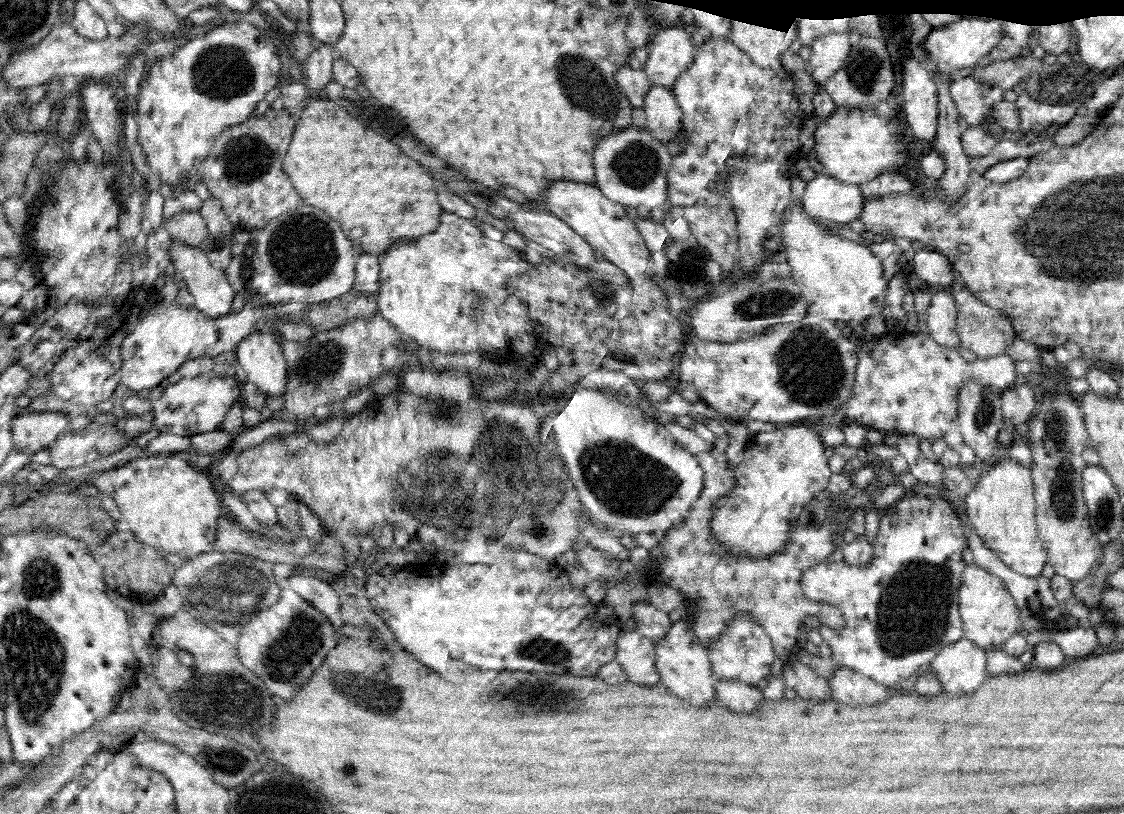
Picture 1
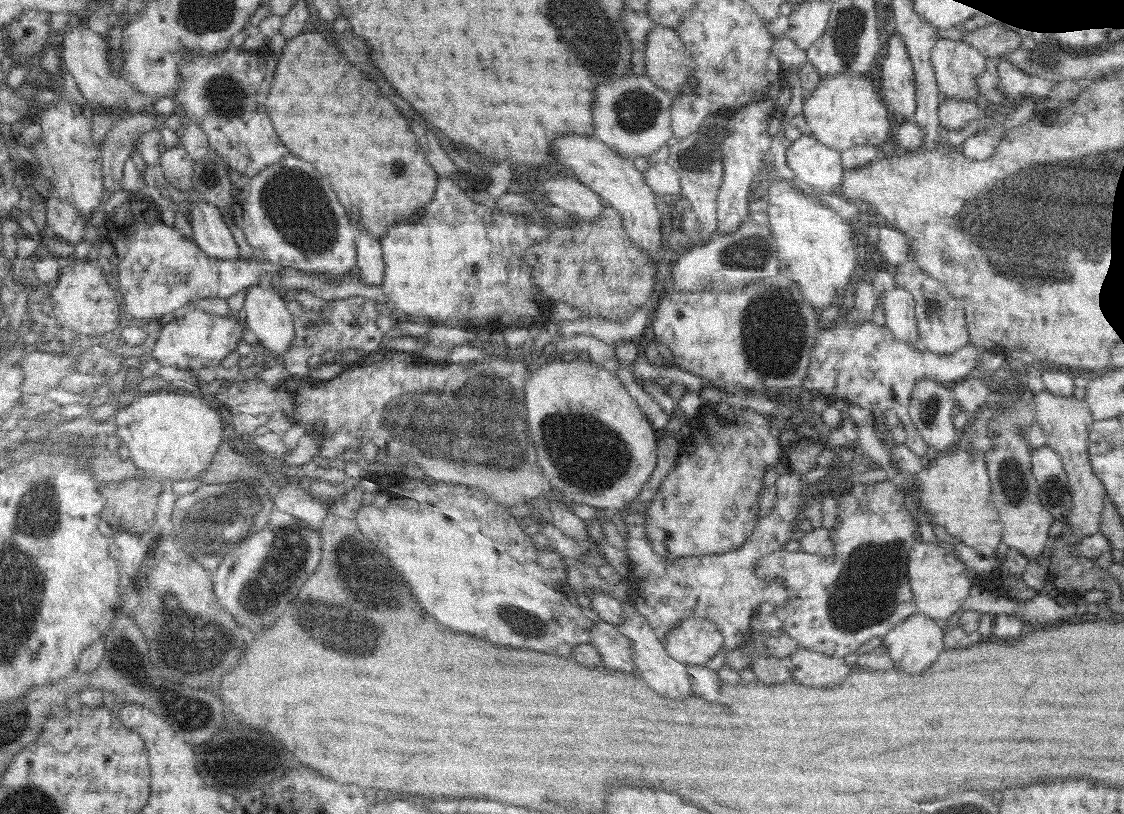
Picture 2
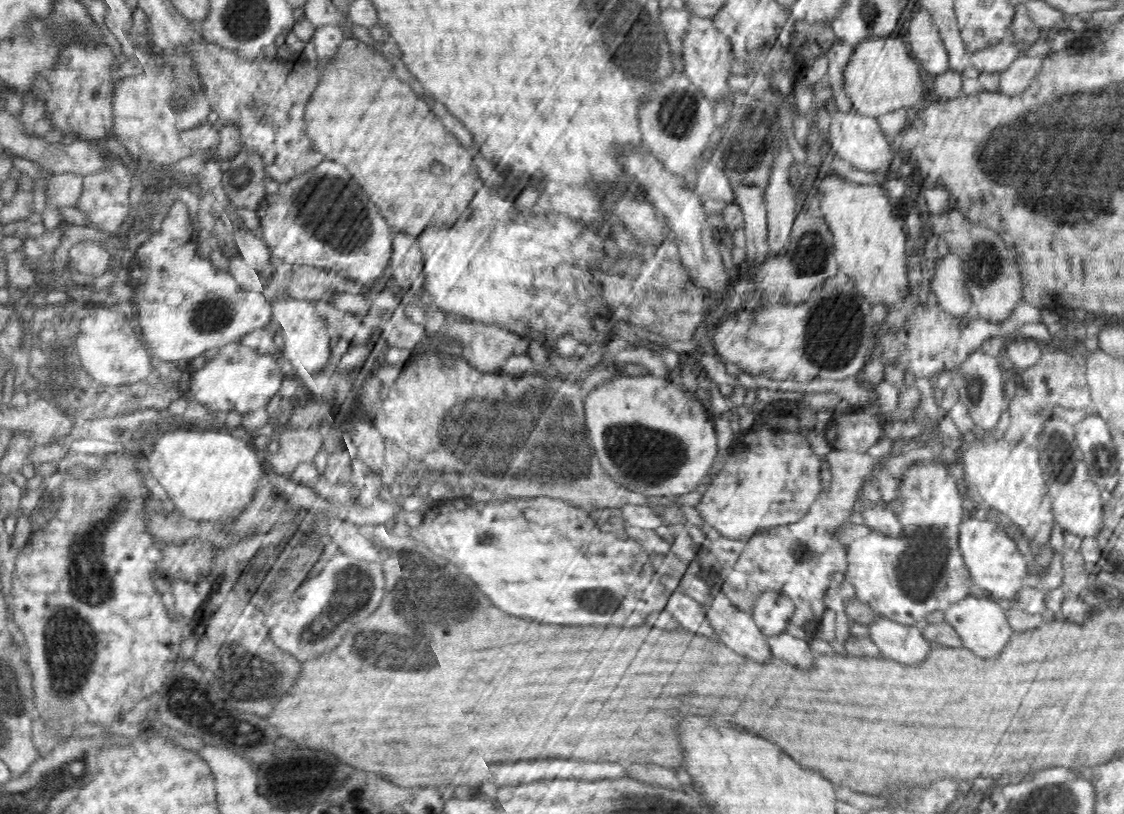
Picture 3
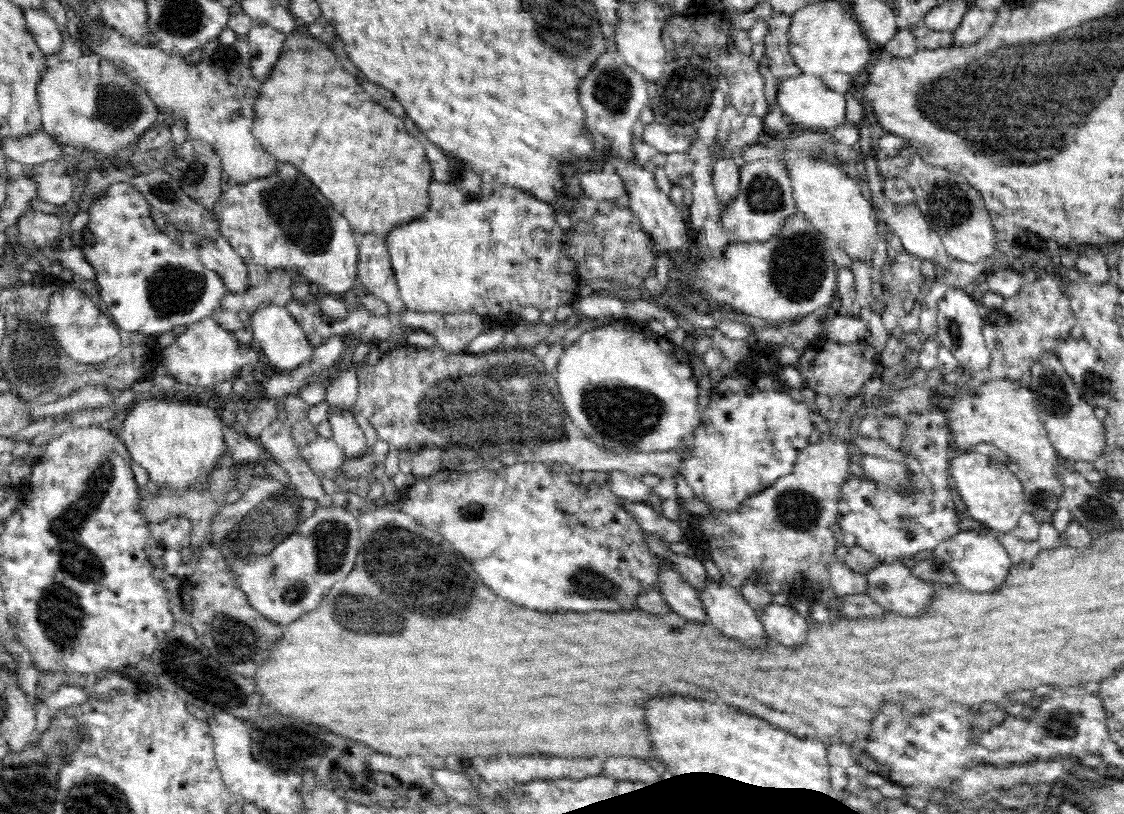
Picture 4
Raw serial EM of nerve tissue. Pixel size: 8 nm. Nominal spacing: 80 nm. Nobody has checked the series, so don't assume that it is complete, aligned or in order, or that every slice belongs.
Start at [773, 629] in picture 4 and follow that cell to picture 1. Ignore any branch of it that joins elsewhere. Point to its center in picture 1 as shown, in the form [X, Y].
[741, 698]

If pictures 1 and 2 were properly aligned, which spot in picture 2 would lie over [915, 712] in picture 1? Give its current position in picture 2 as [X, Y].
[869, 687]

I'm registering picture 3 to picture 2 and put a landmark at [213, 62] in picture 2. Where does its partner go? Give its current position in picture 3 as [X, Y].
[250, 75]

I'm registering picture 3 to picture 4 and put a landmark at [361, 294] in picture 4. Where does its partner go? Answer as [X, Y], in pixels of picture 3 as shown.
[393, 294]

